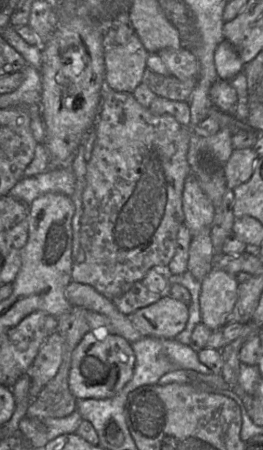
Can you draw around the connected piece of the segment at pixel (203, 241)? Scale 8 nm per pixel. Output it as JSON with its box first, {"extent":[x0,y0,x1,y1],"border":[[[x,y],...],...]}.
{"extent":[188,228,214,281],"border":[[[206,228],[191,239],[188,271],[199,281],[203,281],[213,270],[212,258],[214,254],[210,228]]]}

